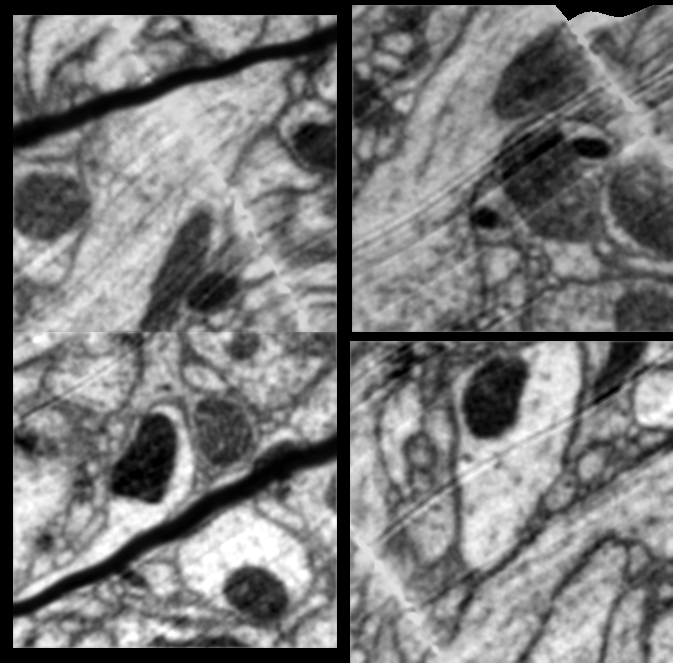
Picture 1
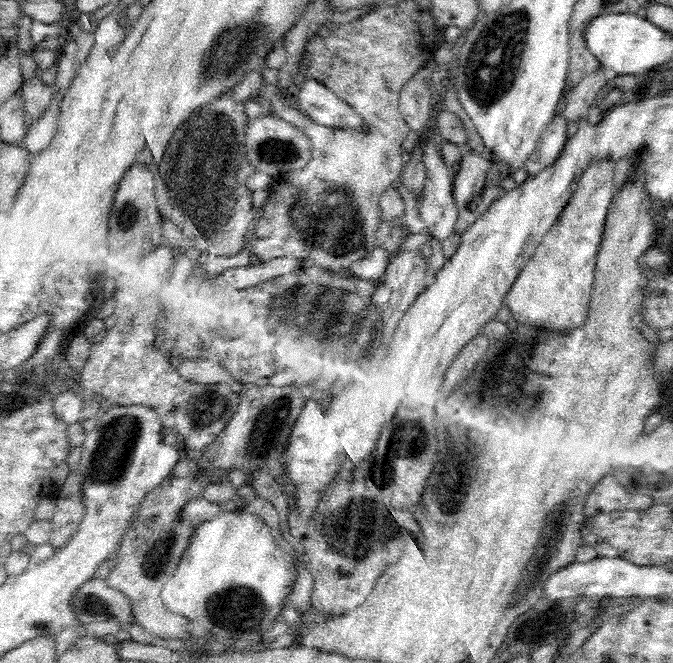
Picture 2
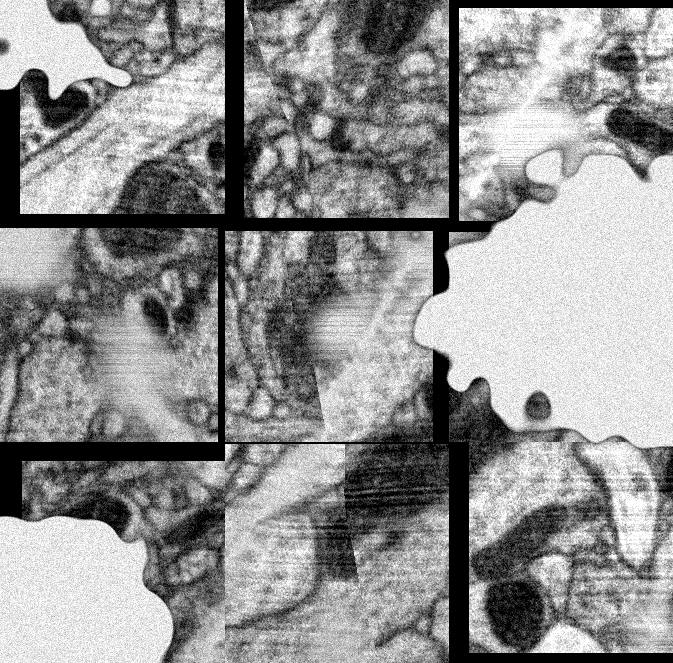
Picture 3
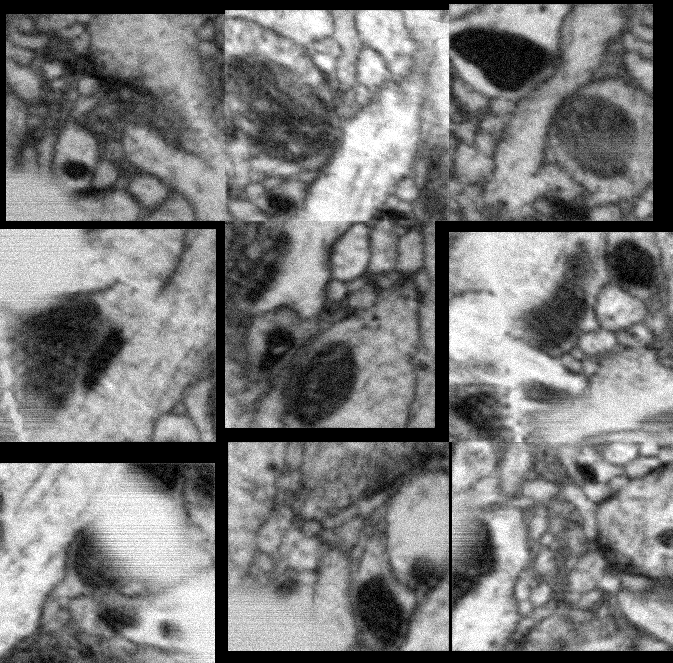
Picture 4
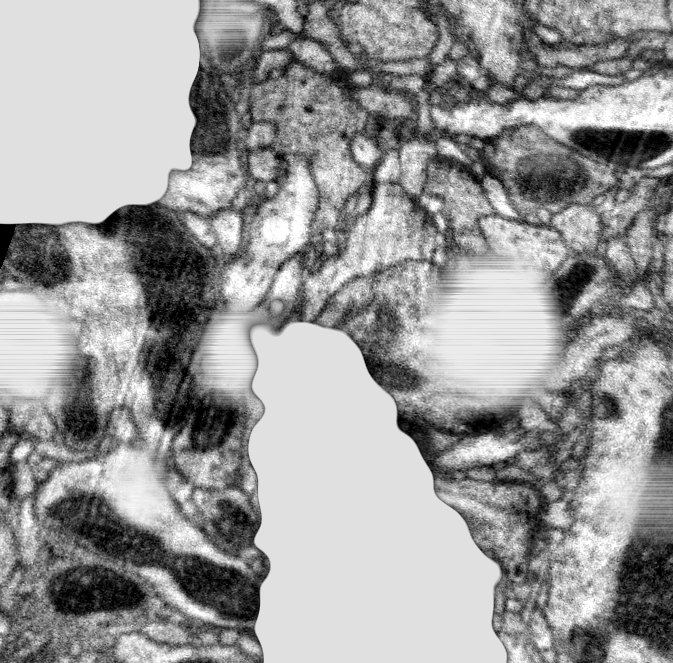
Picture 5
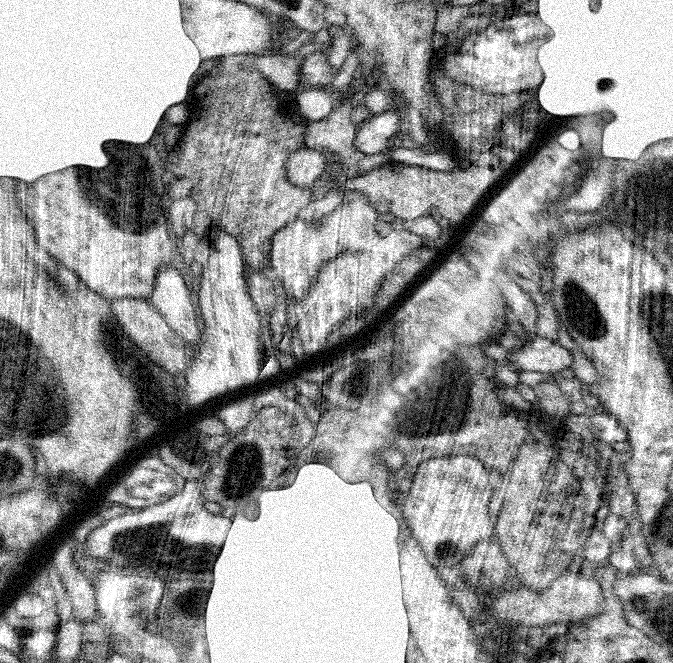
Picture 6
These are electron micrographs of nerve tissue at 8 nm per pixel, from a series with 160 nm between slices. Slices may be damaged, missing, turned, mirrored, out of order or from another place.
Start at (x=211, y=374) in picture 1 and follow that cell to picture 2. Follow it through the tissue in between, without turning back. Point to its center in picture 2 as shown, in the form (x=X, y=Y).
(x=194, y=370)

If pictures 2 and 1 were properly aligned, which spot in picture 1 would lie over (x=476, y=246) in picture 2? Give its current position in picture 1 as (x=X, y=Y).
(x=471, y=612)

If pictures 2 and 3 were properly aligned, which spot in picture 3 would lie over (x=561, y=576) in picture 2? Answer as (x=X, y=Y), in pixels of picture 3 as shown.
(x=630, y=510)

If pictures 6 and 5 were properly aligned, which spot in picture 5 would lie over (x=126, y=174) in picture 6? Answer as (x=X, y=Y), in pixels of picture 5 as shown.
(x=200, y=101)

